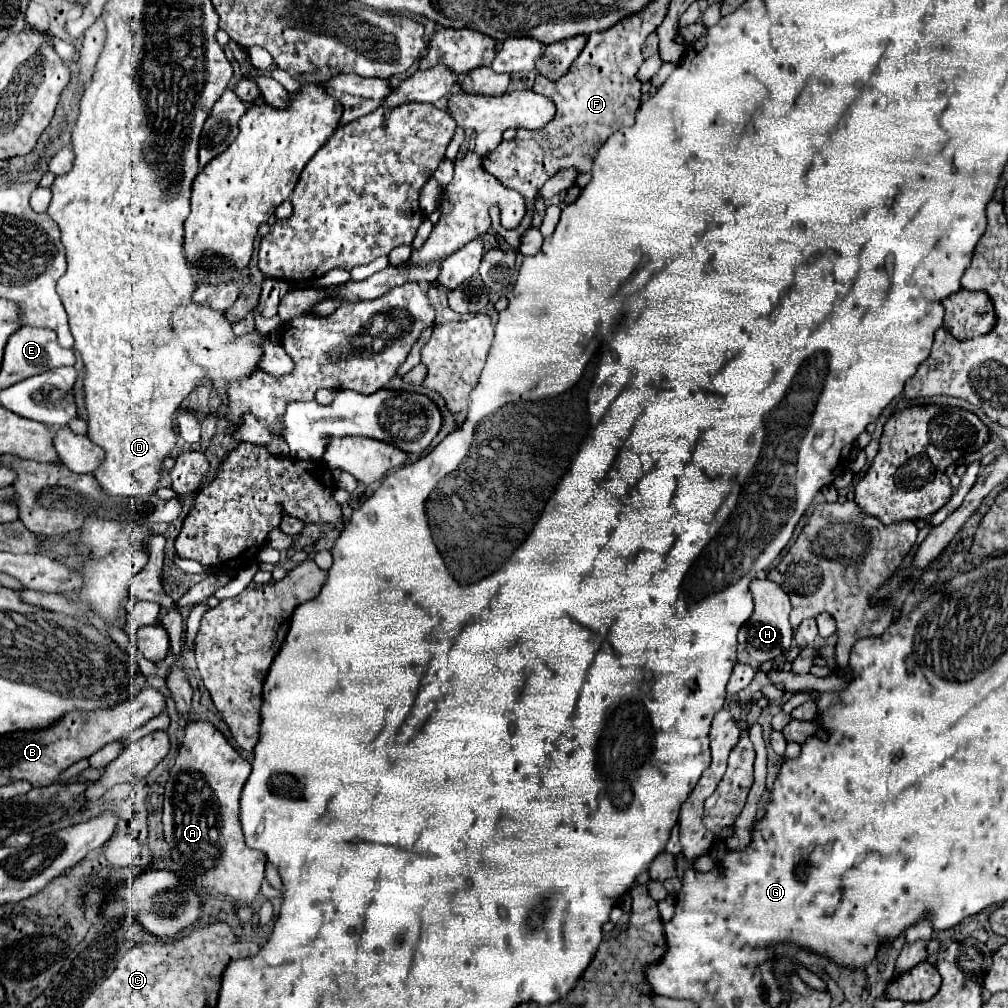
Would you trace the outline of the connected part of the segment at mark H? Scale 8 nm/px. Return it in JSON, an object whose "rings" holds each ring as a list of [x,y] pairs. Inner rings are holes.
{"rings":[[[754,578],[750,582],[750,592],[754,598],[754,614],[748,618],[748,622],[740,628],[738,632],[738,642],[746,642],[746,652],[750,654],[752,660],[756,660],[758,664],[762,662],[770,662],[778,656],[782,656],[782,652],[788,652],[792,646],[792,626],[788,622],[788,614],[790,614],[790,598],[788,594],[772,580],[764,578]]]}

